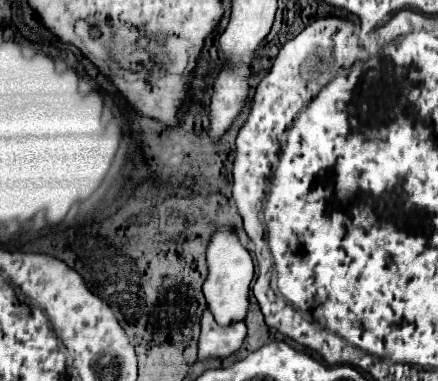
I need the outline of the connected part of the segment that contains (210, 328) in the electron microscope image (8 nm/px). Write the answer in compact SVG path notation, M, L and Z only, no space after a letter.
M206 308L200 318L200 340L198 340L198 358L210 358L210 356L230 356L236 352L246 336L246 324L244 322L232 322L228 326L220 326L212 312Z

